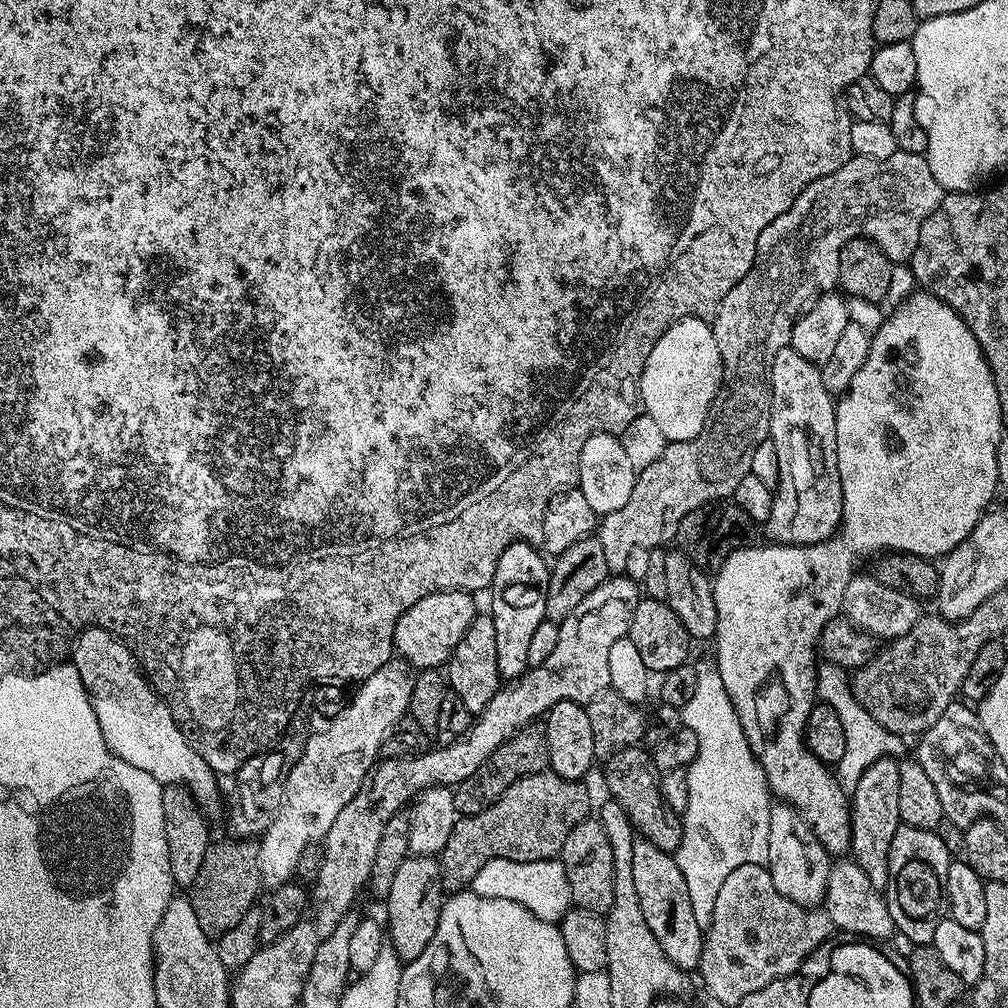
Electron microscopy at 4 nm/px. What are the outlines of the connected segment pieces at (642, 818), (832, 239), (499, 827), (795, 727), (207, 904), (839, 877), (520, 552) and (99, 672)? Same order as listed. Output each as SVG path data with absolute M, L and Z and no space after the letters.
M643 747L623 748L616 752L603 765L604 784L608 787L607 795L626 810L626 818L630 818L633 829L638 833L639 839L654 842L658 850L675 854L682 842L684 825L681 817L670 815L666 802L660 793L660 773L652 761L651 751Z
M897 151L890 158L875 160L853 155L834 174L814 181L781 216L774 218L762 234L758 234L756 257L751 270L726 294L720 309L711 321L712 333L718 342L718 354L724 367L724 382L716 403L708 414L708 422L693 440L673 440L665 443L662 454L650 462L650 466L639 469L634 490L622 510L599 517L598 535L606 557L609 573L623 574L629 551L639 544L671 545L678 534L678 522L703 504L724 502L738 490L738 482L751 473L751 459L764 440L769 439L770 402L772 391L768 385L768 371L778 350L792 343L792 327L801 312L821 294L828 294L839 285L838 254L846 242L864 236L873 240L893 262L911 261L918 246L918 230L922 222L934 214L945 191L930 174L927 159L921 154Z
M545 770L518 778L518 782L507 788L494 806L482 810L482 814L460 816L438 857L445 893L467 889L478 870L493 858L538 862L559 857L570 830L589 819L592 796L586 785Z
M916 290L907 300L895 305L884 324L877 332L871 333L872 345L870 354L866 354L866 362L862 362L862 370L854 374L850 386L836 400L836 433L838 434L838 474L842 482L842 514L840 530L836 535L823 540L821 544L778 544L763 542L757 548L745 546L734 550L722 566L715 569L712 580L714 606L718 610L718 626L714 637L716 644L716 669L720 671L722 686L726 686L726 694L730 694L730 702L738 714L738 722L744 731L746 742L756 756L756 761L762 766L764 777L768 783L769 793L777 801L783 802L789 808L796 809L805 824L812 829L818 842L830 854L844 854L849 851L852 843L852 813L850 800L845 789L840 787L840 781L834 775L833 769L818 759L804 743L804 731L808 728L808 719L813 704L817 703L816 673L818 671L818 648L820 635L835 616L841 615L844 607L844 591L850 578L857 575L863 560L871 561L877 554L899 554L905 552L911 556L925 558L943 558L953 552L963 540L974 530L981 516L989 511L992 499L1000 488L998 478L998 442L1006 432L1006 421L1000 413L998 390L994 386L992 371L984 351L974 333L968 328L963 316L959 316L950 304L939 300L937 296L924 290Z
M231 838L225 844L209 843L206 858L202 858L202 870L198 870L198 878L194 878L190 889L190 899L194 906L194 914L198 914L198 922L209 938L219 938L230 930L230 926L238 926L247 912L253 911L256 895L262 892L260 867L258 866L259 843L252 838Z
M840 858L833 863L822 908L828 913L833 929L853 932L853 937L863 938L868 942L888 940L896 932L894 918L890 918L883 891L870 883L862 866L858 866L851 858Z
M523 542L511 544L502 552L502 558L498 558L496 573L490 585L490 615L498 641L498 670L505 681L515 682L529 669L530 641L534 630L538 630L538 626L546 618L549 571L549 561L533 545Z
M86 628L75 637L70 648L70 662L78 670L84 689L92 699L106 746L122 762L130 762L138 770L146 770L163 786L180 784L188 789L205 813L220 808L217 773L190 746L180 727L174 722L168 704L148 683L141 667L123 640L117 640L105 628Z

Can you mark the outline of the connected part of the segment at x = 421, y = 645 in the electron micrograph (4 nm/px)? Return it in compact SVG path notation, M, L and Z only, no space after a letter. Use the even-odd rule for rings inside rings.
M453 590L432 592L426 598L414 602L414 606L410 606L410 610L406 610L406 614L402 614L396 623L392 635L395 651L399 655L401 652L405 656L403 659L416 670L436 670L447 665L452 649L458 646L462 634L466 634L470 622L478 614L478 608L472 600L475 599L469 593Z

